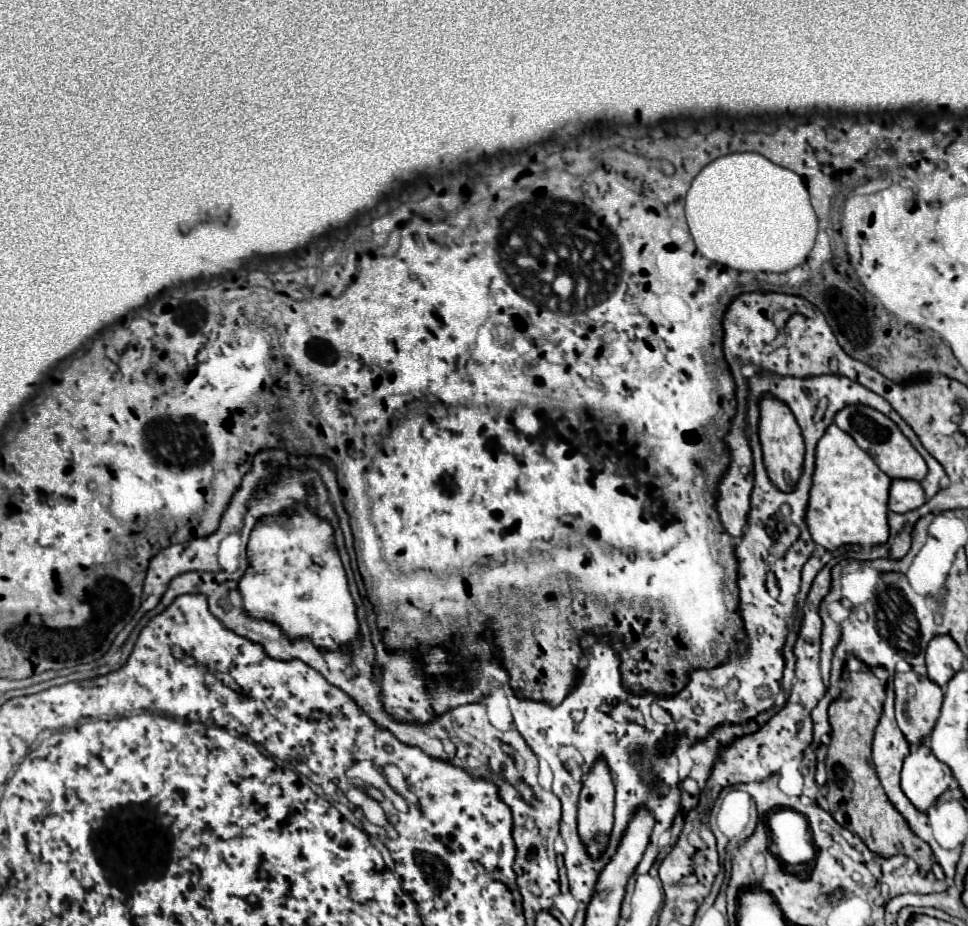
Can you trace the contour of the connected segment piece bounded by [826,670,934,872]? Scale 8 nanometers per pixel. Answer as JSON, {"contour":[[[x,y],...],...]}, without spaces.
{"contour":[[[868,670],[852,674],[842,696],[830,704],[830,726],[832,726],[832,742],[828,746],[826,756],[826,772],[828,772],[828,812],[832,818],[854,832],[874,854],[882,858],[890,858],[896,854],[904,854],[912,858],[920,870],[932,870],[932,850],[926,842],[922,842],[900,816],[900,812],[890,804],[872,762],[872,738],[876,724],[882,716],[884,704],[884,688],[880,680]]]}

